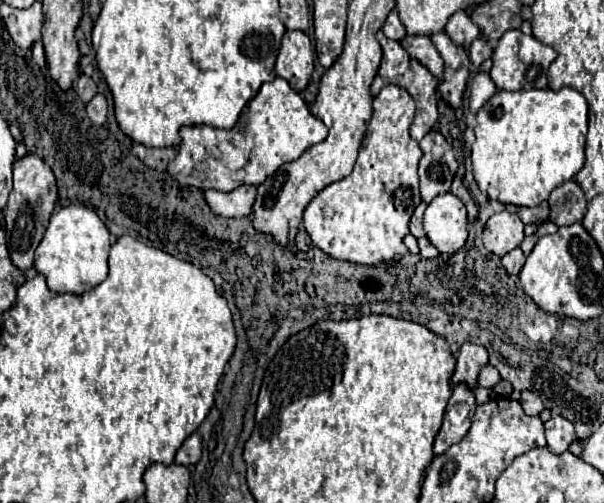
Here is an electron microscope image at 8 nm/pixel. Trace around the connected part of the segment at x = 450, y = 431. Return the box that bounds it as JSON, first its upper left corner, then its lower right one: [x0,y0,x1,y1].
[433,418,467,454]

